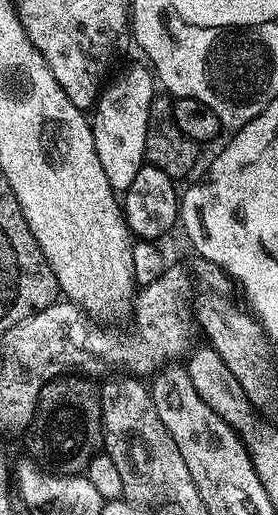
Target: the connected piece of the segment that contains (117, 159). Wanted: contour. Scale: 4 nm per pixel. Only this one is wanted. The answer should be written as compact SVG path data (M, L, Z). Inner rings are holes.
M147 65L130 66L103 87L95 103L91 126L96 152L100 166L116 192L126 191L139 168L145 163L144 140L147 136L151 104L156 97L154 88L156 89L156 80L153 71Z

